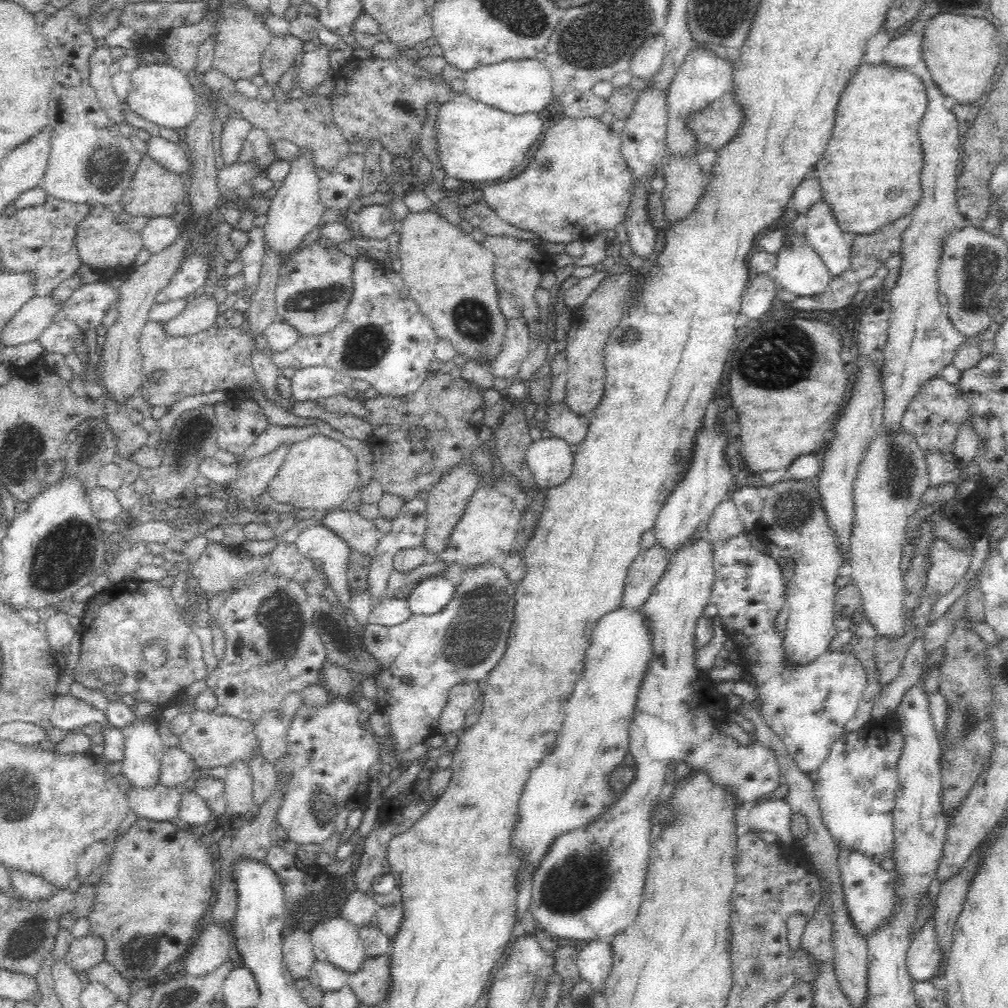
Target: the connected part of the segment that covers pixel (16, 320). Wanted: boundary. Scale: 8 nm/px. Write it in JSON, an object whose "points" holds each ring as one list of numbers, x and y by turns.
{"points":[[52,293,43,297,32,297,8,322,2,331,2,346,16,346,38,339,42,332,46,331,59,318,64,317,64,301,58,301]]}

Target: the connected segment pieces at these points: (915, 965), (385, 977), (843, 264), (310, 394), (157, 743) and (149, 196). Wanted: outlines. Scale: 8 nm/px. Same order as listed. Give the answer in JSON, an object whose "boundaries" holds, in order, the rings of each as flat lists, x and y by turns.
{"boundaries":[[[931,919,914,935,906,954,907,969,914,981,929,980,936,972,941,954,935,941,934,923]],[[389,955,367,957,360,970,350,973,348,985,361,1004,385,1004,393,989,393,970]],[[822,199,810,206,806,217,804,237,807,243,820,255,830,276,840,276,851,265,851,249,844,241,846,234,840,230,830,207]],[[310,366,296,370,291,377,292,397,297,402,318,401,344,395,353,379,327,366]],[[158,720,136,721,124,728,124,760,121,772,134,789,149,789,161,784,160,768,165,747,160,740]],[[143,155,138,169,135,171,131,184,120,197,117,206,122,206,130,216,152,218,170,216,175,212,174,207,186,200,186,188,182,177,166,172,152,157]]]}

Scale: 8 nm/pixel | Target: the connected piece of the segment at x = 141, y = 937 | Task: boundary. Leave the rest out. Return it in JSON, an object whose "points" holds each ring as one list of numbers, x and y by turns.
{"points":[[137,817,124,834,113,841,109,863,103,867,103,875,95,884,94,906,89,921,89,933,104,939,105,960,127,979,163,977,168,964,184,956,188,946,198,936,199,921,206,916,210,906,214,864,208,856,206,844,198,842,198,836,182,830,170,821,160,822]]}

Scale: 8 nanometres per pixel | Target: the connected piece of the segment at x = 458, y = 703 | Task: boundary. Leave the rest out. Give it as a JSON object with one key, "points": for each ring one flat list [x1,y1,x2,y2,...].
{"points":[[466,681,455,684,449,690,449,698,444,706,444,712,438,722,438,732,441,735,448,735,464,724,468,709,481,698,480,684,478,681]]}

